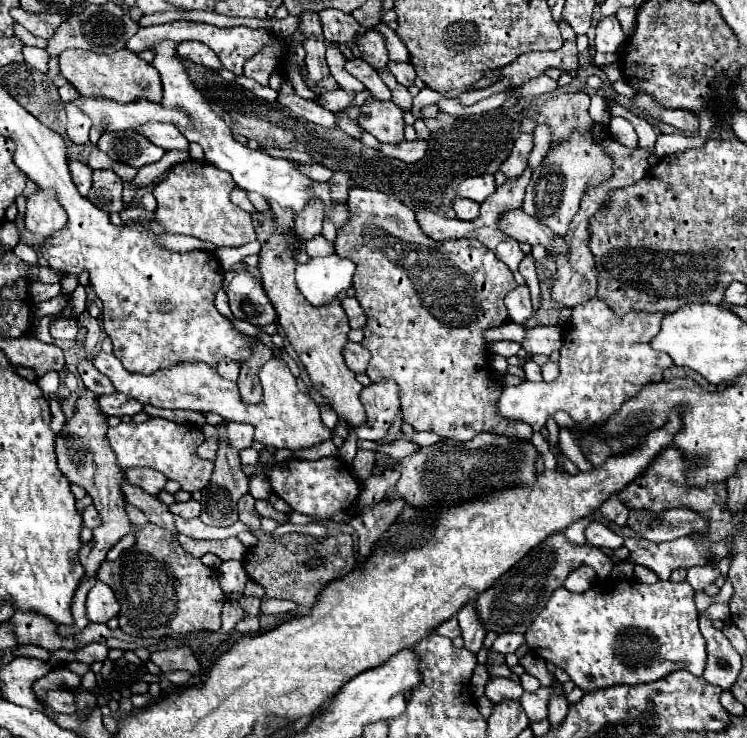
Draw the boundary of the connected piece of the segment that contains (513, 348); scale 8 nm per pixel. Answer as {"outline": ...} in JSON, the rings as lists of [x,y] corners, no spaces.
{"outline":[[[496,341],[496,343],[490,345],[490,349],[492,349],[492,353],[498,353],[498,355],[508,358],[518,353],[520,343],[514,343],[514,341]]]}

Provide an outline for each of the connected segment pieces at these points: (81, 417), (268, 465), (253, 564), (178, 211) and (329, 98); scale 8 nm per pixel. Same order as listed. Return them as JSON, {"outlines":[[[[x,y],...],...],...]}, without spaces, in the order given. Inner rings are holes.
{"outlines":[[[[82,389],[74,405],[74,415],[70,417],[70,421],[66,421],[64,429],[56,435],[56,443],[54,443],[58,469],[62,469],[64,477],[68,477],[70,483],[76,483],[86,489],[86,493],[94,501],[94,507],[102,515],[102,527],[92,531],[94,533],[92,541],[88,545],[82,545],[78,553],[80,563],[86,569],[84,579],[96,575],[110,547],[114,547],[126,533],[136,531],[136,527],[130,523],[124,511],[126,501],[124,501],[124,493],[120,487],[124,483],[124,471],[116,465],[114,451],[110,449],[106,441],[106,431],[108,431],[108,419],[98,409],[98,397],[90,389]]],[[[260,453],[256,465],[250,467],[250,475],[264,475],[270,481],[274,495],[284,499],[292,511],[330,517],[336,511],[346,511],[352,507],[360,493],[360,483],[352,477],[348,465],[338,457],[322,457],[318,461],[300,461],[300,459],[286,459],[276,463],[272,453]]],[[[292,533],[282,539],[272,539],[272,535],[262,535],[260,543],[248,551],[244,559],[244,569],[252,581],[264,587],[264,593],[274,599],[288,599],[300,607],[312,607],[318,593],[336,577],[350,573],[356,567],[356,557],[352,549],[352,537],[346,533],[336,533],[328,537],[314,539],[312,535]]],[[[188,159],[170,169],[164,181],[154,185],[152,195],[158,201],[156,221],[168,233],[192,235],[204,241],[212,241],[218,247],[240,247],[256,239],[250,213],[230,203],[234,181],[220,169],[206,161]]],[[[336,89],[336,91],[330,91],[330,93],[324,93],[316,99],[318,105],[322,105],[324,109],[332,111],[332,113],[338,113],[338,111],[344,111],[346,107],[350,107],[354,99],[354,93],[346,93],[342,89]]]]}

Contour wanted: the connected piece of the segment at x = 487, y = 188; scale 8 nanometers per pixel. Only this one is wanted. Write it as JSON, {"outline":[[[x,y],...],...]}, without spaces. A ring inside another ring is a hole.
{"outline":[[[480,175],[480,177],[466,177],[458,183],[458,195],[468,197],[476,203],[482,203],[488,195],[496,189],[494,175]]]}

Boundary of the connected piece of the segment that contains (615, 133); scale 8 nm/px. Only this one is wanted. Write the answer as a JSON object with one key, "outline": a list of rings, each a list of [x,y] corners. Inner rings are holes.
{"outline":[[[612,117],[608,127],[610,127],[612,137],[614,137],[618,143],[622,143],[622,145],[626,145],[626,147],[632,147],[632,149],[638,147],[638,135],[636,135],[636,131],[634,131],[634,127],[632,127],[630,121],[626,121],[626,119],[622,119],[622,117]]]}

